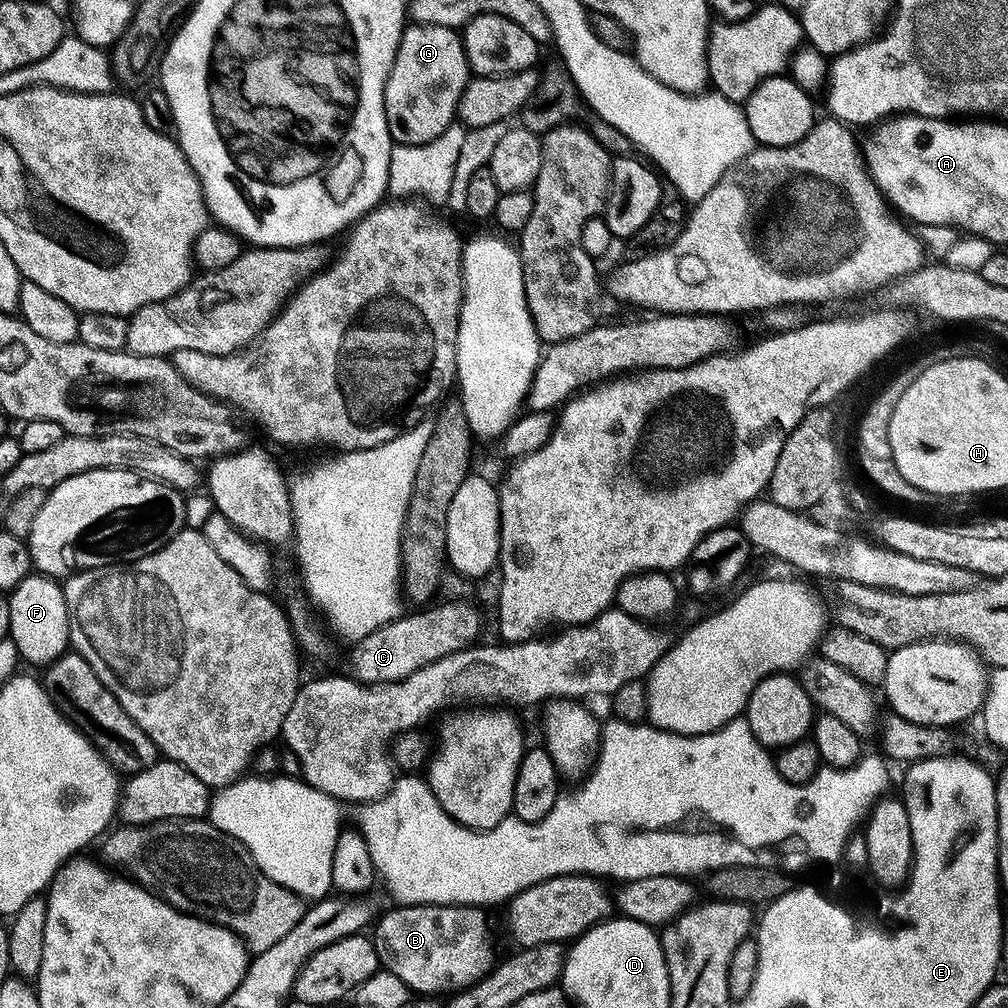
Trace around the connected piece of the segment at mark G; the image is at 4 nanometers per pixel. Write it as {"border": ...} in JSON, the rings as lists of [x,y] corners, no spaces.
{"border":[[[408,26],[400,35],[394,66],[384,83],[388,133],[398,144],[425,144],[457,119],[460,95],[470,79],[461,33],[455,28]]]}

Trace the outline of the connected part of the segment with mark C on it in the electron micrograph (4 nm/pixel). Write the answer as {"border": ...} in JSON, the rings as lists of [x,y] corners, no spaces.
{"border":[[[475,603],[440,604],[437,608],[432,607],[412,610],[409,616],[401,615],[391,624],[365,631],[355,641],[351,675],[362,684],[393,684],[405,680],[407,676],[414,674],[414,670],[422,670],[422,666],[438,662],[463,648],[473,647],[481,639],[482,612]]]}

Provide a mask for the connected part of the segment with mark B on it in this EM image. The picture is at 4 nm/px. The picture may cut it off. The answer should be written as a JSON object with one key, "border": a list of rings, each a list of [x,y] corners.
{"border":[[[409,904],[393,909],[375,921],[376,956],[381,965],[398,974],[413,993],[455,994],[478,983],[497,963],[498,955],[492,949],[492,932],[484,925],[484,916],[480,913],[483,911],[479,907]]]}

